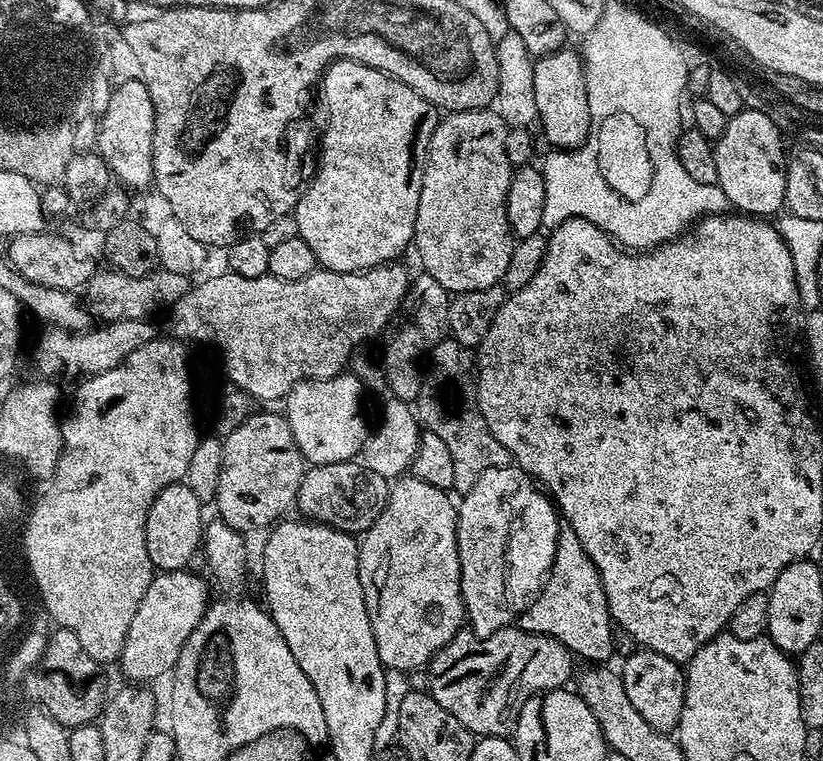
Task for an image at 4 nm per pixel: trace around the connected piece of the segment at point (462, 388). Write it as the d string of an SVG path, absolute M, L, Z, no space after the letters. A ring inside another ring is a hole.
M445 338L430 349L432 365L423 373L424 384L420 387L418 419L425 429L438 438L450 450L454 461L454 489L457 493L469 492L474 482L486 474L486 470L506 468L513 463L512 456L486 426L476 403L474 387L474 356L465 344Z

